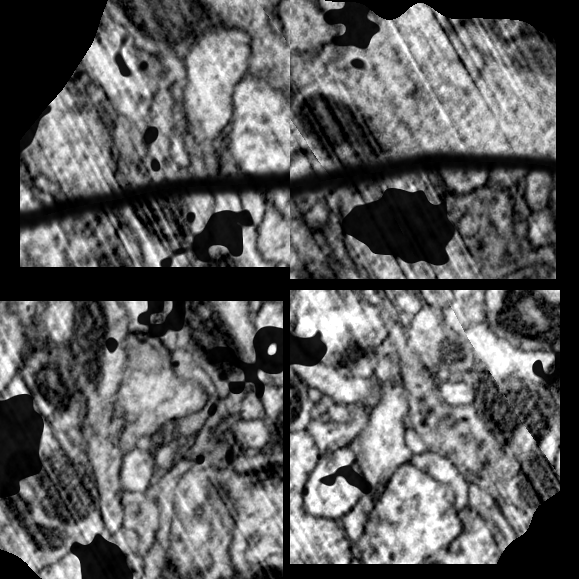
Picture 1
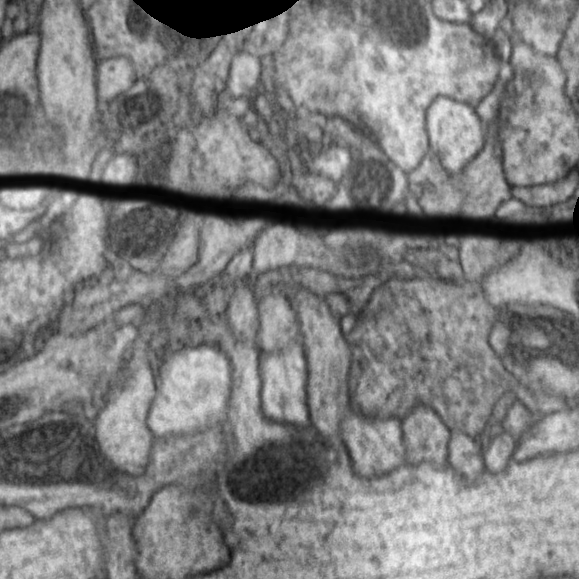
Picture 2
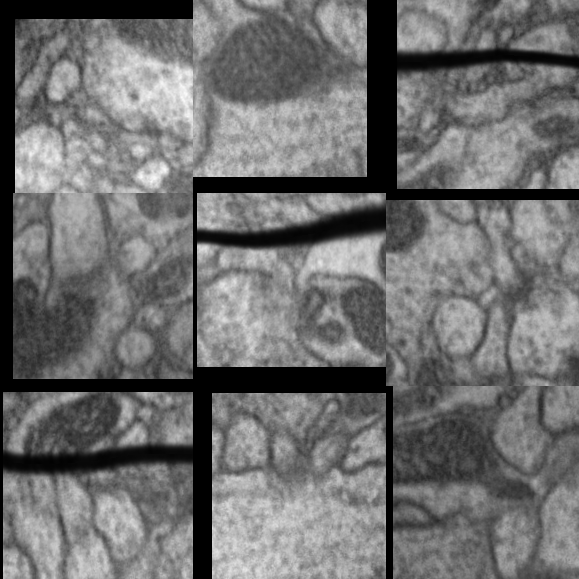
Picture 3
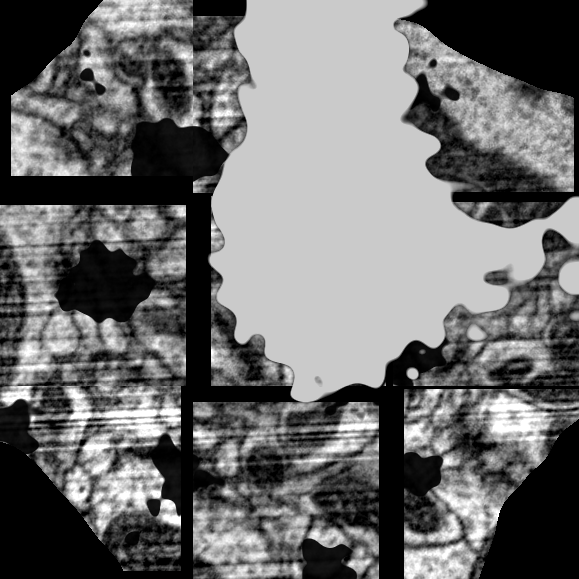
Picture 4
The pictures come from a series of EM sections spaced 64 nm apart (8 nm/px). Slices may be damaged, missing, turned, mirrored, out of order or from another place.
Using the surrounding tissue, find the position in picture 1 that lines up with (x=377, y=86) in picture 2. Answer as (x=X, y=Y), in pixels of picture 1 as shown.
(x=261, y=516)

